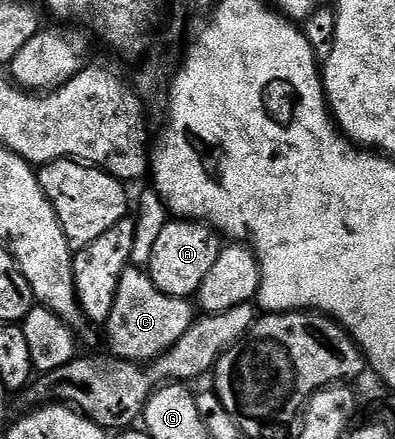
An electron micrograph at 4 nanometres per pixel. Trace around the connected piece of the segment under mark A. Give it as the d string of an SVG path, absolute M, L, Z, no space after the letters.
M167 221L162 233L157 237L156 244L153 245L148 265L152 284L156 284L161 294L167 294L173 298L193 299L204 284L208 272L212 272L212 266L216 264L223 245L223 239L218 231L204 222Z

